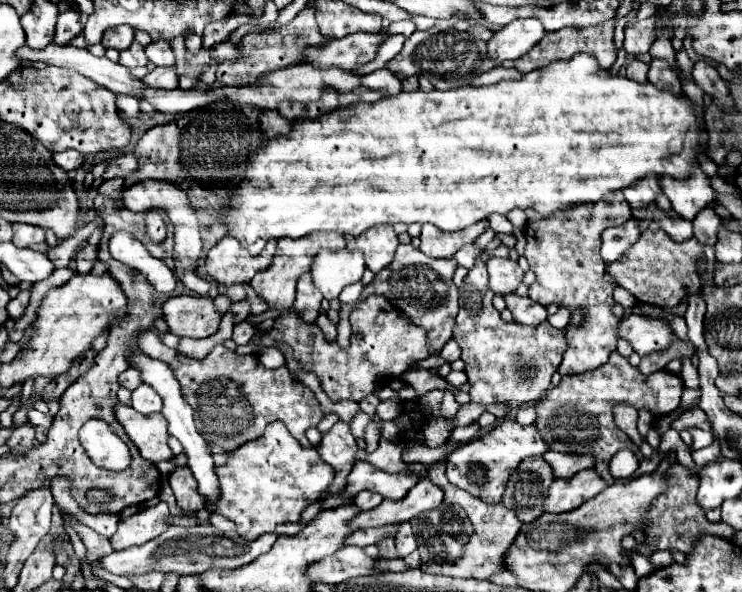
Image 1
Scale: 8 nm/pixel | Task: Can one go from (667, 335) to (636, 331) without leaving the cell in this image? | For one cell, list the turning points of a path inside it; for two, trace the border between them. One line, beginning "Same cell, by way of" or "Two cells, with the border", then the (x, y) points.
Same cell, by way of (651, 329)

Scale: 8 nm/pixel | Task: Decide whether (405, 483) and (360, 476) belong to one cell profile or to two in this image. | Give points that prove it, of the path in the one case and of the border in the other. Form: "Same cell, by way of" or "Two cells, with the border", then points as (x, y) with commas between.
Same cell, by way of (383, 482)

